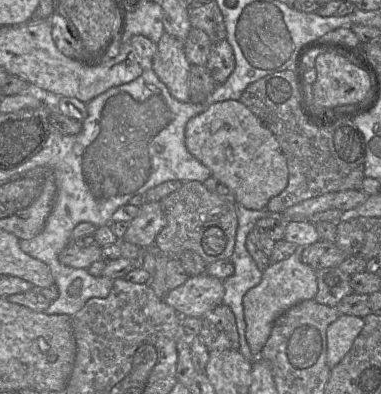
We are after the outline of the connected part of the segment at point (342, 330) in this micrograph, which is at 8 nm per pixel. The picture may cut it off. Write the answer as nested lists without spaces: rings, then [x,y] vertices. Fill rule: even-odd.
[[[341,314],[327,329],[326,362],[333,369],[349,352],[364,327],[364,319]]]

